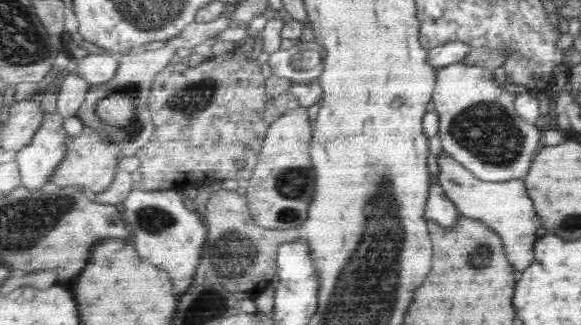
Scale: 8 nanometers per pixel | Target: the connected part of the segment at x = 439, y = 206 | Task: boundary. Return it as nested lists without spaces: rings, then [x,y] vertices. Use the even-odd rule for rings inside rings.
[[[434,184],[429,190],[425,217],[446,228],[457,225],[457,222],[462,218],[455,203],[445,195],[445,191],[439,184]]]

